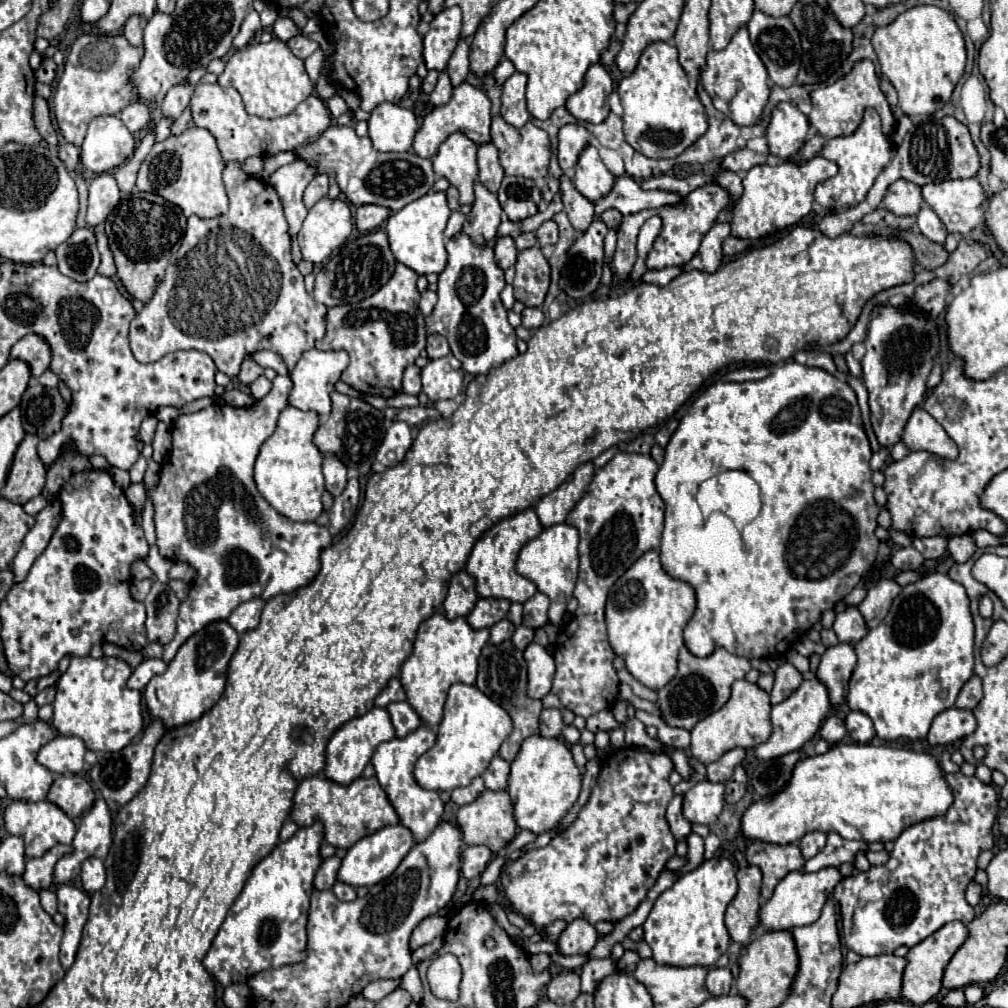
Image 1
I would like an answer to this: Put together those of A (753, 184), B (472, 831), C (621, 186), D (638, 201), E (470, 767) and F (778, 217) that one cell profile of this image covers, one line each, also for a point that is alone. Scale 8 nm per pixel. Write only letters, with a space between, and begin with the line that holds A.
A F
B
C D
E

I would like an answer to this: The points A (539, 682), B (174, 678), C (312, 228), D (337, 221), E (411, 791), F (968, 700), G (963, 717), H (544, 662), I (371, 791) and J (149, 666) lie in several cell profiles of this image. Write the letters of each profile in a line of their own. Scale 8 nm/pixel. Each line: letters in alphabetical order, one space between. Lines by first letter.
A H
B
C D
E
F
G
I
J

